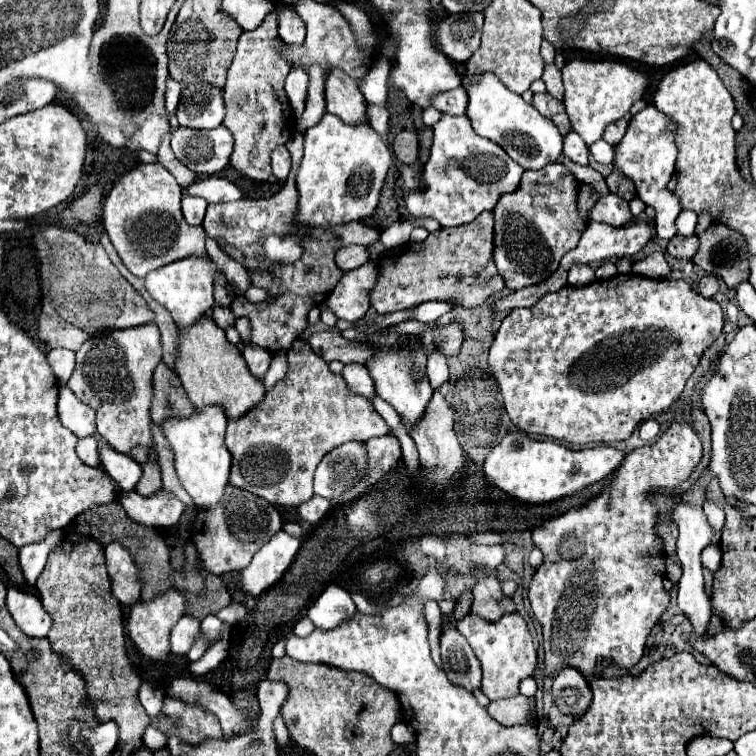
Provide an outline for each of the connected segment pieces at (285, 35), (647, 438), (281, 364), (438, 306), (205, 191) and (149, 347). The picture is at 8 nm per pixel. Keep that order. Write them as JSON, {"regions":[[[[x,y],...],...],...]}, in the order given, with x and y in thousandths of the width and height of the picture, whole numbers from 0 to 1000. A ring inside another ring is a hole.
{"regions":[[[[374,11],[369,24],[369,46],[384,60],[399,60],[405,48],[405,34],[388,11]]],[[[864,553],[853,556],[853,558],[848,561],[848,566],[845,566],[845,577],[848,577],[851,585],[864,585],[864,582],[872,577],[872,571],[874,571],[874,563],[872,563],[872,558],[864,556]]],[[[366,466],[366,468],[361,471],[361,479],[358,479],[356,489],[351,492],[351,500],[345,503],[348,511],[351,511],[351,516],[358,516],[358,511],[364,511],[364,505],[369,505],[369,503],[377,497],[377,492],[380,492],[380,476],[377,476],[377,468]]],[[[562,399],[562,402],[557,402],[546,410],[544,423],[565,429],[565,426],[573,426],[573,423],[583,421],[586,415],[591,415],[597,410],[599,410],[599,405],[594,399]]],[[[276,233],[276,235],[269,235],[269,238],[261,235],[255,243],[247,246],[245,257],[266,259],[276,270],[308,267],[308,265],[316,265],[321,259],[319,251],[311,243],[306,243],[300,235],[290,235],[290,233]]],[[[202,426],[168,434],[168,437],[147,437],[136,444],[123,444],[107,460],[102,463],[102,484],[97,497],[91,500],[89,511],[97,516],[97,521],[115,537],[126,540],[128,545],[128,571],[147,587],[147,593],[168,601],[173,593],[181,587],[200,590],[202,577],[200,577],[200,500],[205,484],[213,479],[213,450],[210,450],[210,437]]]]}

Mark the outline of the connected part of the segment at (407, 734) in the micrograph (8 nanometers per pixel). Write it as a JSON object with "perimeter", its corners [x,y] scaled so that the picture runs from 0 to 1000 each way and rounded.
{"perimeter":[[[525,955],[520,960],[517,974],[520,974],[520,981],[528,984],[528,987],[541,987],[541,984],[549,981],[549,966],[541,958],[533,958],[533,955]]]}

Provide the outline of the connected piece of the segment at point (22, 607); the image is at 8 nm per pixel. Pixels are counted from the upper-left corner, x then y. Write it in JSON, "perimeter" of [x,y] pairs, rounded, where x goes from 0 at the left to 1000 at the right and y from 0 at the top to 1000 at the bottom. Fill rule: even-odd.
{"perimeter":[[[12,778],[9,780],[9,807],[15,810],[20,825],[41,844],[62,841],[67,831],[67,815],[57,807],[57,799],[46,786]]]}

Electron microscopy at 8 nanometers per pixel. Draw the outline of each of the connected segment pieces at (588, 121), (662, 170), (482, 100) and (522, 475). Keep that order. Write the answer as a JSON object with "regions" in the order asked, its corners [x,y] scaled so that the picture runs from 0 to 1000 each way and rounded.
{"regions":[[[[755,79],[745,87],[745,111],[747,111],[747,146],[755,159],[758,172],[771,183],[776,193],[798,183],[803,164],[832,151],[832,143],[848,132],[856,116],[856,101],[845,93],[837,93],[819,79]]],[[[864,138],[853,140],[848,148],[843,148],[829,169],[829,177],[824,185],[816,190],[816,204],[813,204],[813,225],[821,225],[827,233],[832,233],[840,241],[843,259],[866,275],[866,302],[869,302],[869,315],[888,317],[896,304],[893,304],[893,288],[901,280],[898,265],[893,262],[890,254],[882,251],[882,241],[890,233],[896,212],[896,193],[893,193],[893,167],[888,159],[874,151]]],[[[615,98],[612,114],[620,124],[618,156],[634,180],[657,188],[694,225],[716,225],[721,217],[737,214],[745,201],[745,180],[726,156],[710,148],[708,140],[697,138],[687,124],[671,119],[655,98],[639,98],[628,111],[620,111]]],[[[673,571],[663,587],[657,587],[642,608],[644,635],[665,648],[673,656],[681,656],[692,664],[731,664],[745,656],[761,653],[782,640],[803,632],[827,606],[824,595],[811,590],[787,590],[771,595],[755,595],[737,585],[713,585],[700,579],[694,571]]]]}

